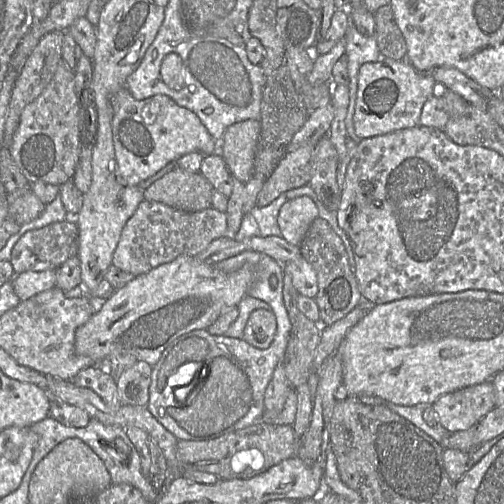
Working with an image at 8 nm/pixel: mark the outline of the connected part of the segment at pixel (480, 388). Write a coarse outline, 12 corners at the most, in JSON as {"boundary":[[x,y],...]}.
{"boundary":[[491,380],[433,405],[449,433],[475,427],[495,407]]}

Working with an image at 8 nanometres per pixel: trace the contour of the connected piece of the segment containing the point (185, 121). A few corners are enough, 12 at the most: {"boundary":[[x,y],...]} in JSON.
{"boundary":[[112,95],[116,177],[138,185],[188,153],[218,152],[166,95]]}

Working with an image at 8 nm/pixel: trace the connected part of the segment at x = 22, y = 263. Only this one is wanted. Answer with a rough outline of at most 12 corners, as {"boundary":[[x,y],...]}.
{"boundary":[[73,217],[25,232],[15,274],[57,270],[78,253]]}

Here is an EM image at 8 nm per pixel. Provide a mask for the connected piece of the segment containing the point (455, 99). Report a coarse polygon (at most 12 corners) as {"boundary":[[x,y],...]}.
{"boundary":[[441,87],[424,104],[419,125],[443,130],[472,105]]}

